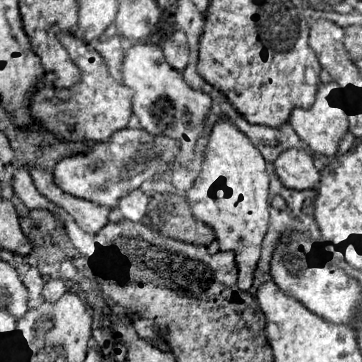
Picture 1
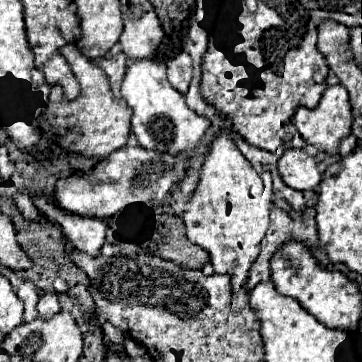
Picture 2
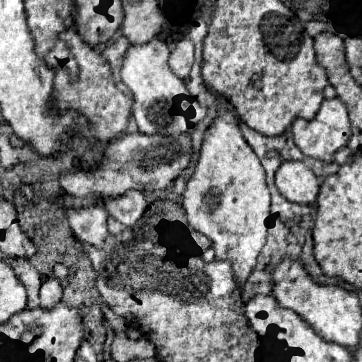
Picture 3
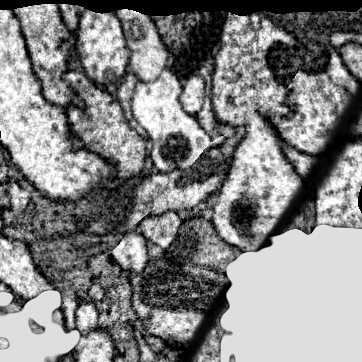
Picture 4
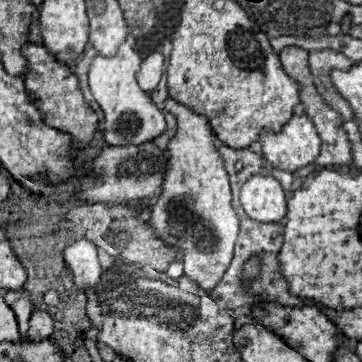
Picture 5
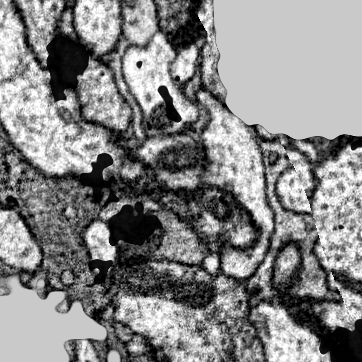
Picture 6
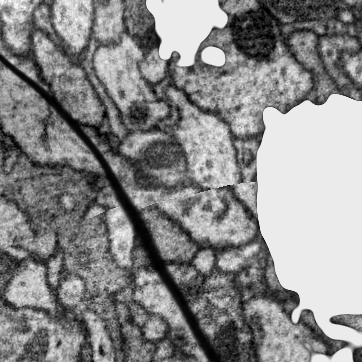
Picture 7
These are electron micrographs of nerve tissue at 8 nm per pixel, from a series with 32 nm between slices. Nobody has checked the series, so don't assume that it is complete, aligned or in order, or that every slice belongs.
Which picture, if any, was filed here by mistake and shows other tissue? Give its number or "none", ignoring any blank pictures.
none

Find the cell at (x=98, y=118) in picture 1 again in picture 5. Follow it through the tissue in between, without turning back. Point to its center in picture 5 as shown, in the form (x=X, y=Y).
(x=58, y=89)

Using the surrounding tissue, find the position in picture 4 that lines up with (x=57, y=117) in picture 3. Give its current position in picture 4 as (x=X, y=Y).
(x=71, y=160)

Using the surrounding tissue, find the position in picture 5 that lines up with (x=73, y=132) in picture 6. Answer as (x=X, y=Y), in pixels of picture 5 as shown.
(x=37, y=138)

